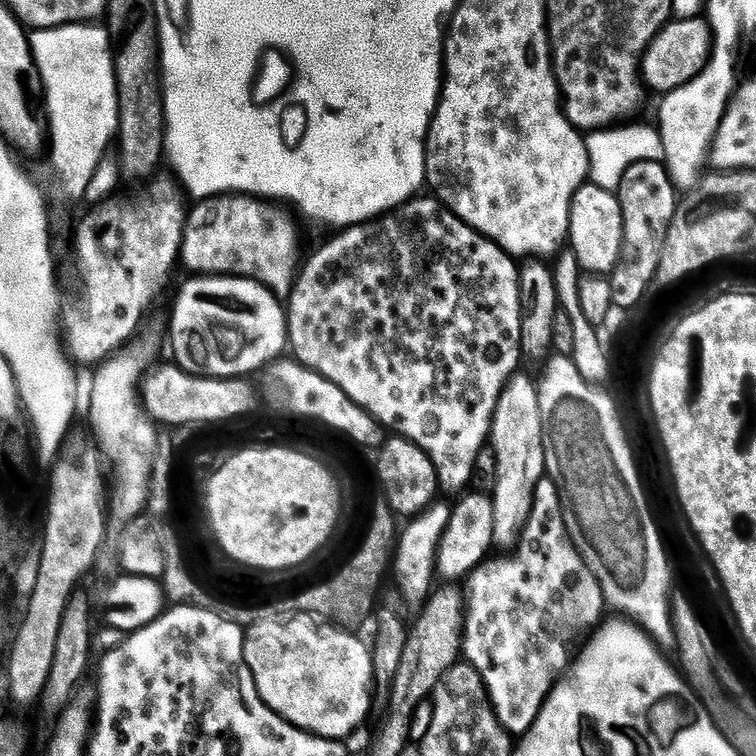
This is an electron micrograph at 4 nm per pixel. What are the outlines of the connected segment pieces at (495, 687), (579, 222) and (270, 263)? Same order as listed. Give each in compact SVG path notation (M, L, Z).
M547 478L541 480L536 488L536 501L528 519L527 529L521 534L519 544L509 556L512 556L509 560L489 559L479 564L467 577L468 617L464 616L462 620L462 656L480 675L488 697L492 700L492 706L496 709L498 722L502 722L509 734L519 738L530 730L553 688L569 671L568 647L587 628L595 629L601 623L600 615L606 611L606 603L598 578L589 570L576 547L572 545L566 530L564 510L556 496L556 488Z
M585 182L576 191L576 196L572 200L572 217L570 218L568 235L570 237L570 249L577 256L577 262L585 273L608 274L612 267L615 269L621 263L625 242L624 215L622 214L619 195L616 192L602 190L597 184Z
M247 194L210 196L207 200L193 203L186 216L180 260L192 274L203 274L208 278L245 276L248 280L257 280L260 284L265 284L276 295L277 300L287 301L298 275L296 259L300 256L300 240L296 237L296 224L292 221L293 213L291 211L288 213L287 210L289 211L287 207L271 199Z

